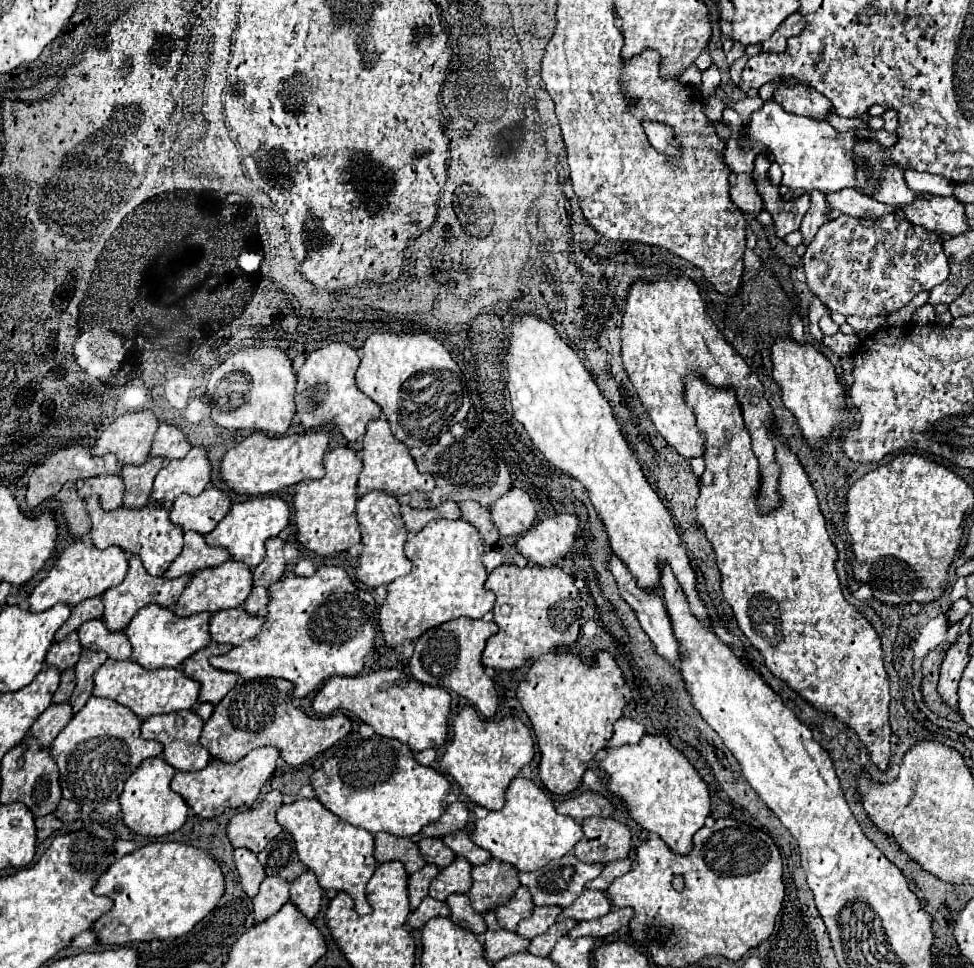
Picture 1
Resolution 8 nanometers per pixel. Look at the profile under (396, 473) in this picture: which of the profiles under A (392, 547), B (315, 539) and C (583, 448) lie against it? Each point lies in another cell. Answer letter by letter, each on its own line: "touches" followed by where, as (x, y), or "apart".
A: touches (378, 490)
B: touches (360, 473)
C: apart

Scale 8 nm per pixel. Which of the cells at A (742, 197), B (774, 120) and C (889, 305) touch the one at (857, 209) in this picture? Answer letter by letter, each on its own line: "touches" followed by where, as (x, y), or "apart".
A: apart
B: touches (841, 189)
C: touches (870, 217)

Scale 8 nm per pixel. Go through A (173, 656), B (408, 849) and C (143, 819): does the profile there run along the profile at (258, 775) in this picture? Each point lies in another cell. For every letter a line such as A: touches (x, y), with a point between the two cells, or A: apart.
A: apart
B: apart
C: touches (176, 791)

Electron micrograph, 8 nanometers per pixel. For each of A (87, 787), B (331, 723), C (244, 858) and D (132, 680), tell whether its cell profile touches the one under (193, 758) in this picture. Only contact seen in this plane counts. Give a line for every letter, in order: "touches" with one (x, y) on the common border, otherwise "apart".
A: touches (150, 739)
B: touches (202, 744)
C: apart
D: touches (167, 713)

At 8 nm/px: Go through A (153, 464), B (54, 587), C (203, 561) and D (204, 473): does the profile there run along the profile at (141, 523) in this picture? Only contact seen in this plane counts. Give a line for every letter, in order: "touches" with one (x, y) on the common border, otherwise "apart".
A: touches (134, 506)
B: touches (108, 546)
C: touches (177, 555)
D: touches (161, 502)

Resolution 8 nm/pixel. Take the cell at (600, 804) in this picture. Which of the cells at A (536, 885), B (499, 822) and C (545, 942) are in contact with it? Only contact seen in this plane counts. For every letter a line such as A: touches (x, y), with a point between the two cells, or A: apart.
A: apart
B: touches (566, 814)
C: apart

